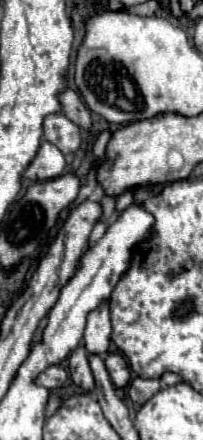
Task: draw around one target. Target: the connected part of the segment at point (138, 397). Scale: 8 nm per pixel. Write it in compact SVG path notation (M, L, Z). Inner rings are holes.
M132 378L128 384L128 396L134 404L144 404L148 398L152 398L160 390L158 380L144 380L144 378Z

